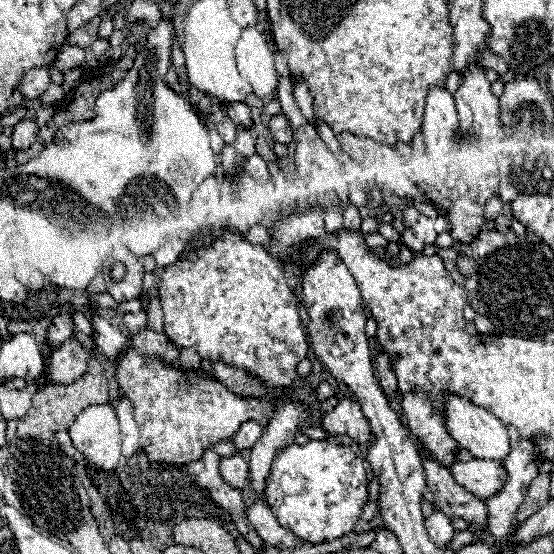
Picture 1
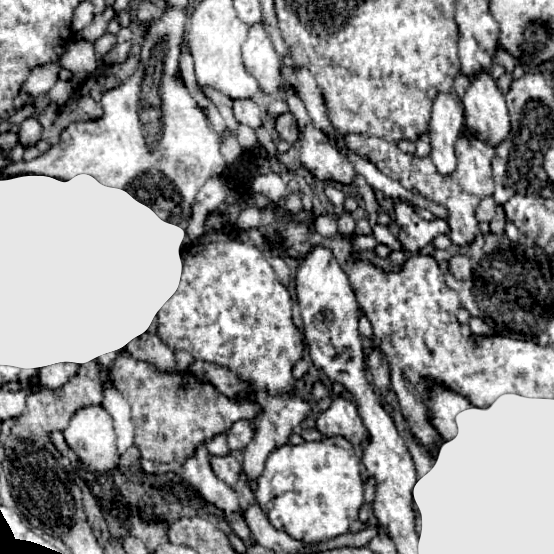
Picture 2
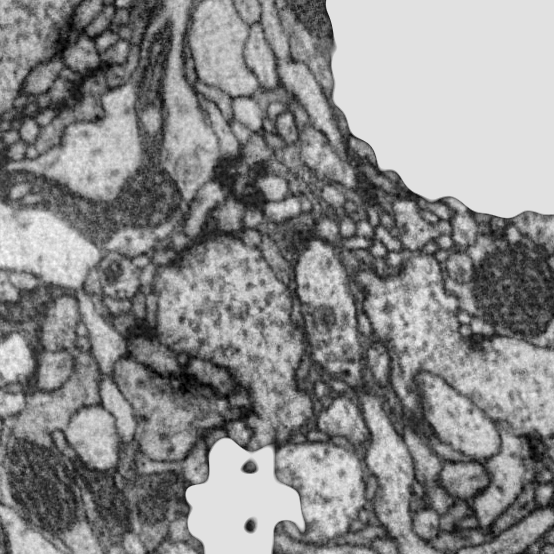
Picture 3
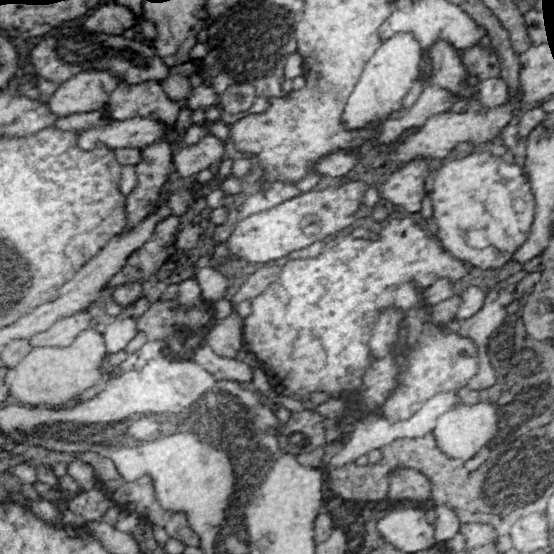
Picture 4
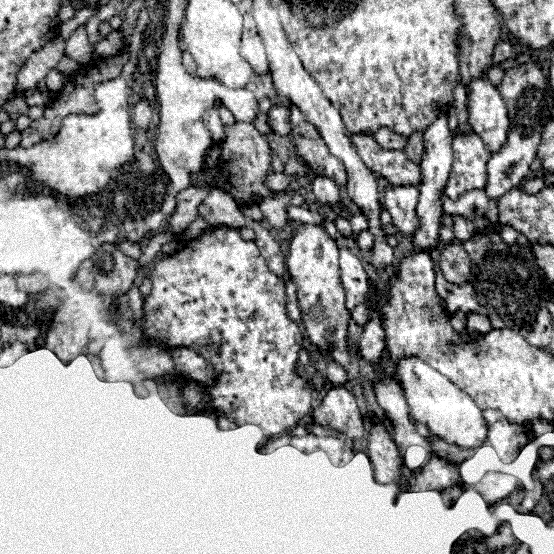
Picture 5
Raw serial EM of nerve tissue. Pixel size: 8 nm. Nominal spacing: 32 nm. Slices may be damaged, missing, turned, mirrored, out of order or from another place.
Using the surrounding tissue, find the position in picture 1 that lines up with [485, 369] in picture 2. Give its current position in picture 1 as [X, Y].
[491, 368]

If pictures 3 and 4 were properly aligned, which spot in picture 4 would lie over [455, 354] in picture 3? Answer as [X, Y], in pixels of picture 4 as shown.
[323, 89]

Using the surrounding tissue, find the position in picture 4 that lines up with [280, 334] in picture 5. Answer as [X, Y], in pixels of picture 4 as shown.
[339, 257]

